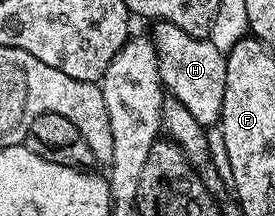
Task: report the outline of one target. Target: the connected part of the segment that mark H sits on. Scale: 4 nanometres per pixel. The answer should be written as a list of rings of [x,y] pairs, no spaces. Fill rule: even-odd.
[[[170,23],[163,25],[160,37],[155,37],[156,57],[160,62],[160,79],[163,87],[198,122],[205,126],[217,123],[222,110],[222,98],[226,94],[226,56],[212,44],[211,39],[191,36],[178,26]]]

